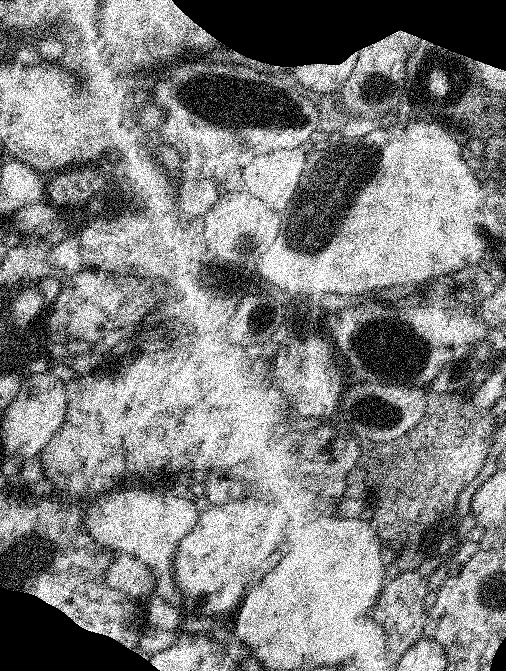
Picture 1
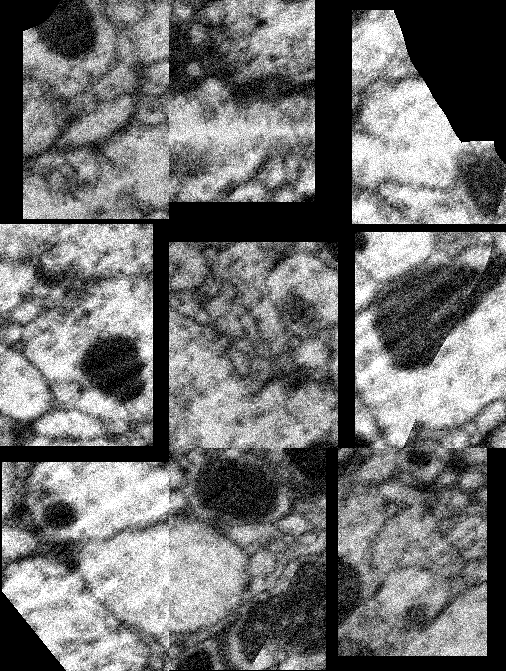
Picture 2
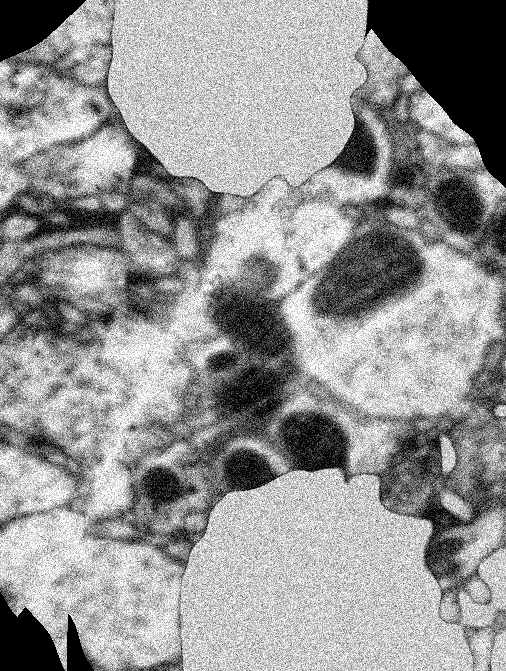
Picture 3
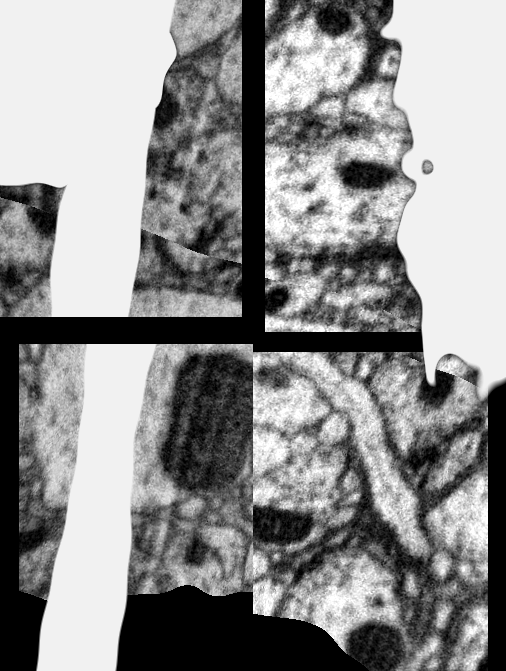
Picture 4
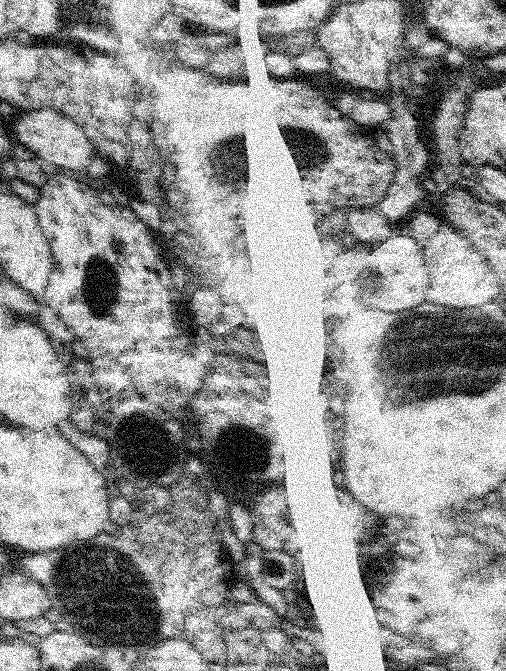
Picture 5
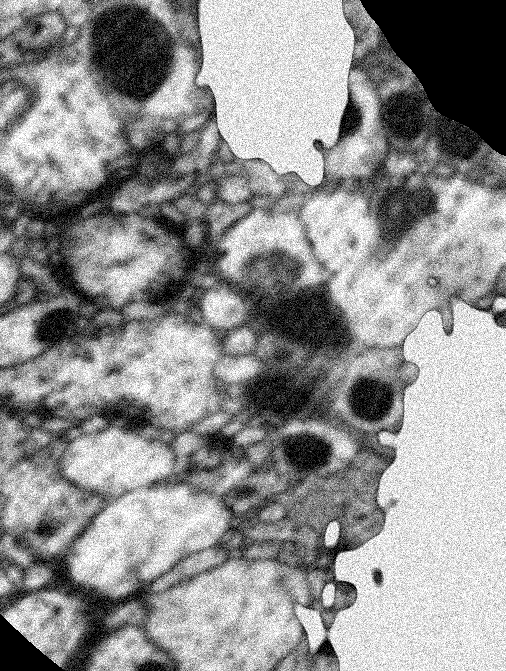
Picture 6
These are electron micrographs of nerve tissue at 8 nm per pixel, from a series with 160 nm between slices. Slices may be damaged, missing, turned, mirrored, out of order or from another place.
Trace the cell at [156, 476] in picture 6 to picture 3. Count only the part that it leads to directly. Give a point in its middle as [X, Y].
[12, 482]

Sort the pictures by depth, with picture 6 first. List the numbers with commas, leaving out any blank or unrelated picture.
6, 3, 1, 4, 5, 2

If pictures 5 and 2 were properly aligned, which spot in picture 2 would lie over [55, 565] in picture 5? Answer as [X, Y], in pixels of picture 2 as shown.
[238, 641]

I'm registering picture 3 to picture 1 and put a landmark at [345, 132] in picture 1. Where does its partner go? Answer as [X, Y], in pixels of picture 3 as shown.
[405, 227]

